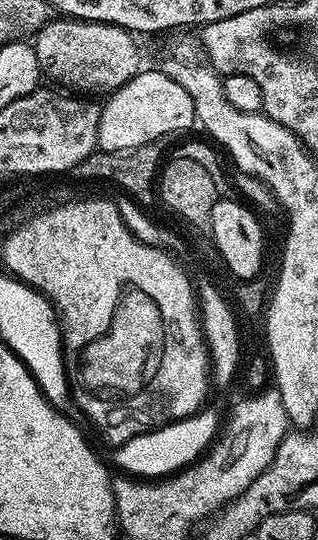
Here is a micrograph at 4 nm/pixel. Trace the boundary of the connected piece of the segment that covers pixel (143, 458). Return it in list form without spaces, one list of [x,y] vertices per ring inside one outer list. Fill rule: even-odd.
[[[202,408],[188,418],[170,422],[150,433],[140,433],[113,450],[113,462],[123,473],[136,478],[162,478],[184,469],[197,461],[215,441],[220,430],[220,419],[209,408]]]

